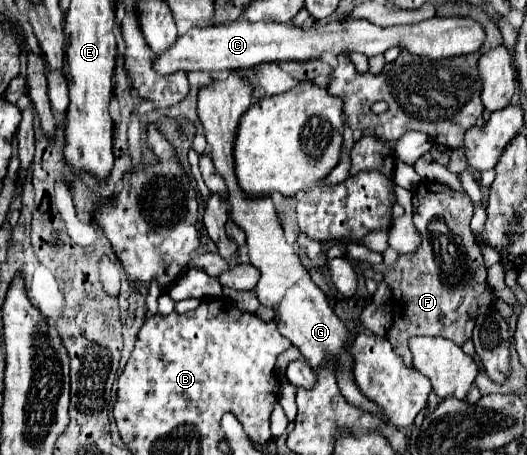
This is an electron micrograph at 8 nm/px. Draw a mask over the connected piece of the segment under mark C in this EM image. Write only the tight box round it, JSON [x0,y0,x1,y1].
[154,17,484,73]

